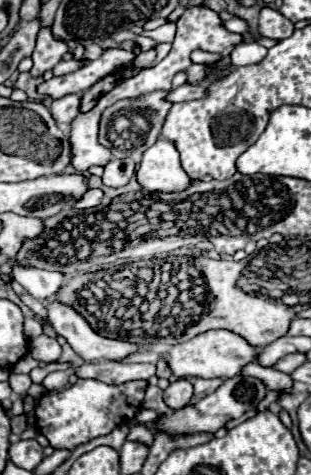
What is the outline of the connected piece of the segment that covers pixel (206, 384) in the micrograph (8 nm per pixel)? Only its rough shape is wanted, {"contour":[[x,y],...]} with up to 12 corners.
{"contour":[[195,379],[195,395],[197,403],[207,393],[221,387],[223,379]]}

